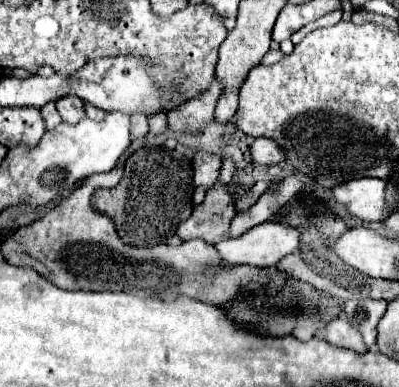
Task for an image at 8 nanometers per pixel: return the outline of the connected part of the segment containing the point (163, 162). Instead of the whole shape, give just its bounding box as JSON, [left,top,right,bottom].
[91,145,193,247]

